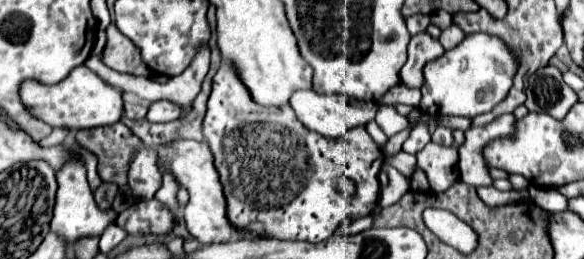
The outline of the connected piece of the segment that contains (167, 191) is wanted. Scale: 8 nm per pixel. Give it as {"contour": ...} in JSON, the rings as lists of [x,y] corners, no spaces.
{"contour":[[[163,173],[163,185],[161,185],[161,189],[157,191],[157,199],[161,199],[167,207],[171,207],[171,211],[175,213],[175,217],[181,221],[183,217],[181,217],[181,207],[177,205],[177,199],[175,199],[175,195],[177,195],[177,191],[179,191],[179,185],[175,183],[175,181],[171,181],[171,177],[169,177],[169,173]]]}

